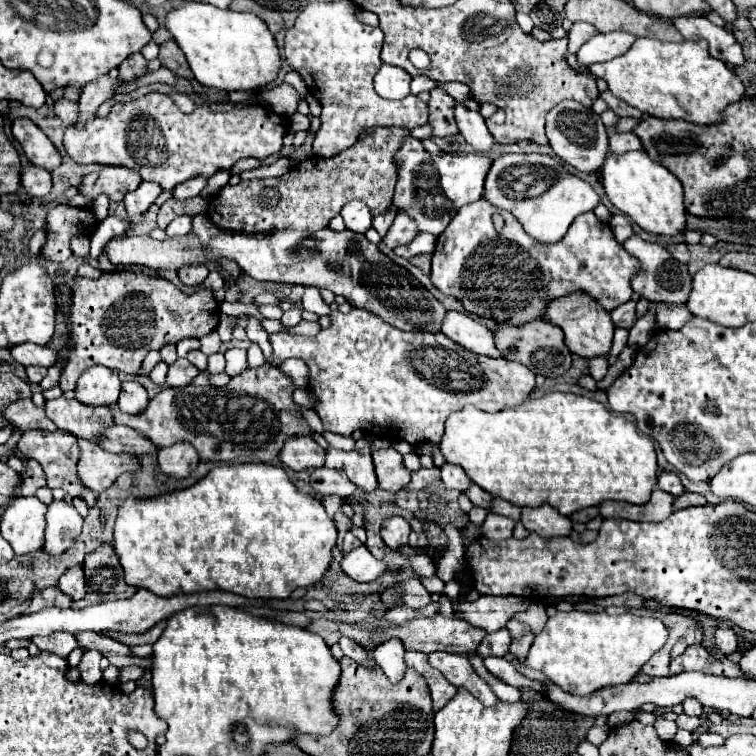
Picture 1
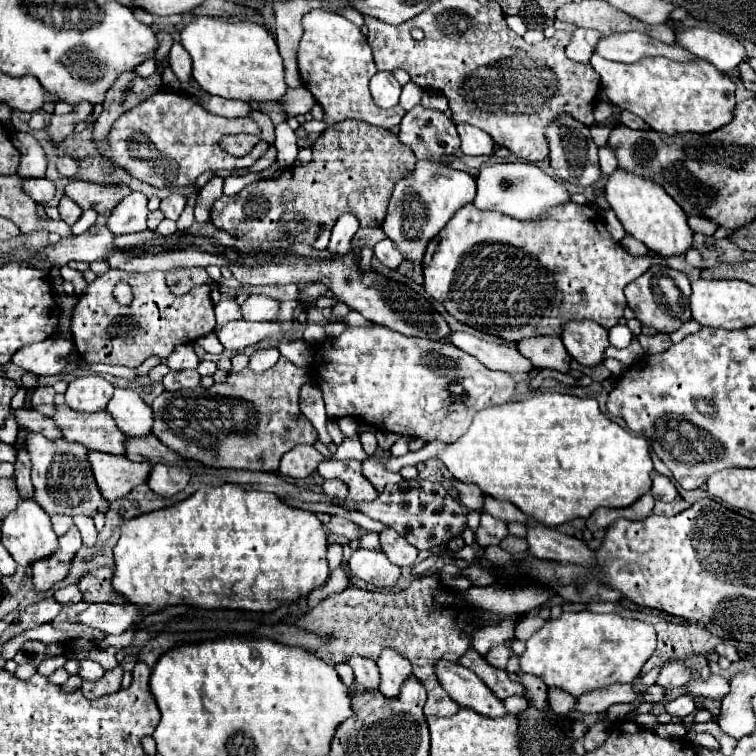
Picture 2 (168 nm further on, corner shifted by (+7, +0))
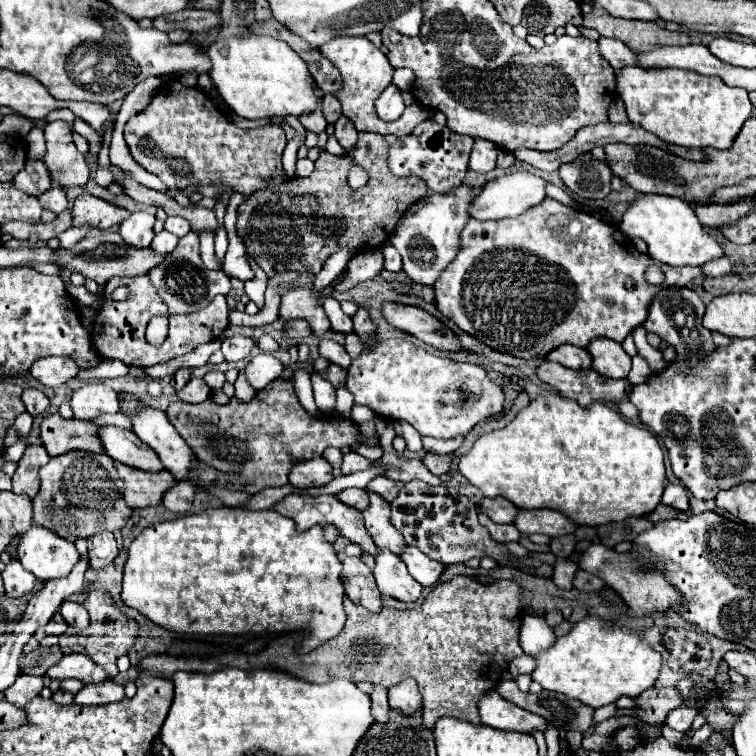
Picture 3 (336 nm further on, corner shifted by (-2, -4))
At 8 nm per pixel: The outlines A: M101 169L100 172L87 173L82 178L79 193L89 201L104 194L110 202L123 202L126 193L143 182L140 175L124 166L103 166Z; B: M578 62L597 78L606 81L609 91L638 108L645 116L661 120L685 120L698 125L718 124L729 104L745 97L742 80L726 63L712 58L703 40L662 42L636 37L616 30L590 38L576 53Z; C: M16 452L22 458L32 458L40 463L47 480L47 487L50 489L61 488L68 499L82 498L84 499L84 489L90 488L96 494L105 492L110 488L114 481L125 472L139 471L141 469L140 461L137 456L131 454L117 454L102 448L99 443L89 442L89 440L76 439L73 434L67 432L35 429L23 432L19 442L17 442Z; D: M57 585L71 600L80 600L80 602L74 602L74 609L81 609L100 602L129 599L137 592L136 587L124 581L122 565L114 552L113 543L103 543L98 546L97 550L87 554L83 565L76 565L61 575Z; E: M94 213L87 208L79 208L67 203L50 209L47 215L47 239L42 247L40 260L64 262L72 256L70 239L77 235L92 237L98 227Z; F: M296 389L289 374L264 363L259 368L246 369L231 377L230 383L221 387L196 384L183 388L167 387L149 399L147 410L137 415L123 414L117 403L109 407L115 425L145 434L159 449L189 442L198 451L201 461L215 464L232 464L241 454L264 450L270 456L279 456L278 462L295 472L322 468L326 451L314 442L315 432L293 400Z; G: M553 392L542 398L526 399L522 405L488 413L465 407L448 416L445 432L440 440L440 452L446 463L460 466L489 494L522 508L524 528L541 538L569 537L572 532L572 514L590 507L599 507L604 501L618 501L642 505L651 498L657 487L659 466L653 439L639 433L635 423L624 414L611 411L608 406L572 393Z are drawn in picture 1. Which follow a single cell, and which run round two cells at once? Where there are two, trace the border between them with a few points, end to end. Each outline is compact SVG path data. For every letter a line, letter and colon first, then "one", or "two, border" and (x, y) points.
A: one
B: two, border (637, 37), (632, 45), (621, 55), (605, 61), (591, 63), (587, 67)
C: two, border (77, 439), (80, 454), (76, 464), (76, 471), (81, 481), (87, 486)
D: two, border (82, 565), (86, 592), (85, 596), (80, 600)
E: one
F: two, border (312, 437), (310, 435), (290, 437), (282, 446), (279, 455)
G: two, border (522, 508), (524, 506), (533, 507), (547, 503), (568, 517)

